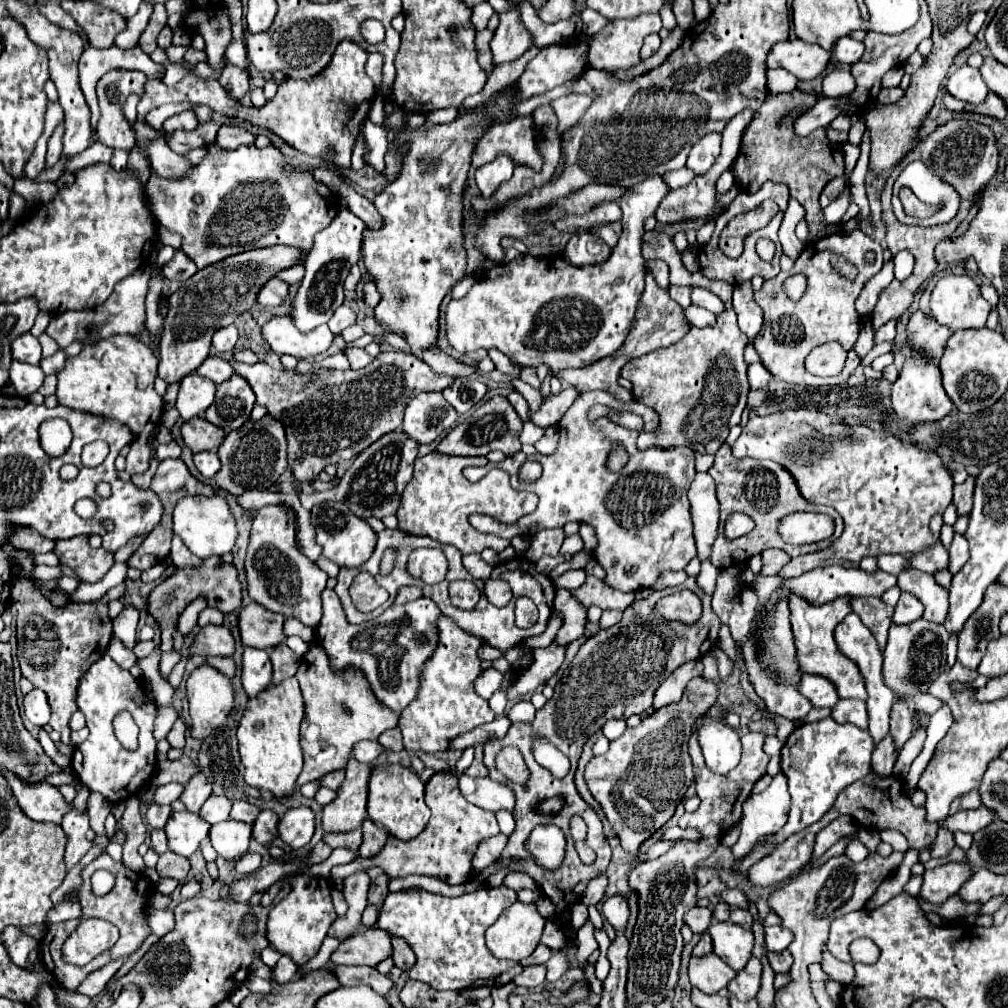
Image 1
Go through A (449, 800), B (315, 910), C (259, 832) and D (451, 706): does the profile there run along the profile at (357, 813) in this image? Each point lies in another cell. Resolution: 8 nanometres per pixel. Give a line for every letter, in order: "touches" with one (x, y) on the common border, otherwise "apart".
A: apart
B: apart
C: apart
D: apart

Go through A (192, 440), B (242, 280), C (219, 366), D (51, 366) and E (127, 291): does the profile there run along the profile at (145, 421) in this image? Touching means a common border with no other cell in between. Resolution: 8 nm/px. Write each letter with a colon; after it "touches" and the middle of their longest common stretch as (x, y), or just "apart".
A: apart
B: touches (157, 364)
C: apart
D: touches (62, 366)
E: touches (112, 336)

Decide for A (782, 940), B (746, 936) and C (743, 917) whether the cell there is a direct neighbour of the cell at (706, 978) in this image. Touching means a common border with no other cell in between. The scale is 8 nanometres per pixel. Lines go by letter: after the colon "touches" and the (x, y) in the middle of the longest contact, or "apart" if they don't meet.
A: apart
B: touches (725, 961)
C: apart

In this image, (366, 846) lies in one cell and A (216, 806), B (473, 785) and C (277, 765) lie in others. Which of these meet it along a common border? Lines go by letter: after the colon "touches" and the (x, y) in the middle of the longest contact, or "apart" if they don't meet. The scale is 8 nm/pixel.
A: apart
B: apart
C: apart

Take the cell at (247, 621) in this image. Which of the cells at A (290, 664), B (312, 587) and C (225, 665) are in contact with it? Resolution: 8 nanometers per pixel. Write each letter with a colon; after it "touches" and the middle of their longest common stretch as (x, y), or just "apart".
A: touches (276, 645)
B: touches (269, 609)
C: apart

